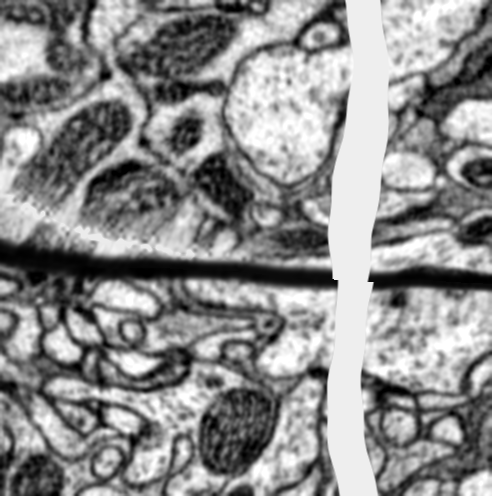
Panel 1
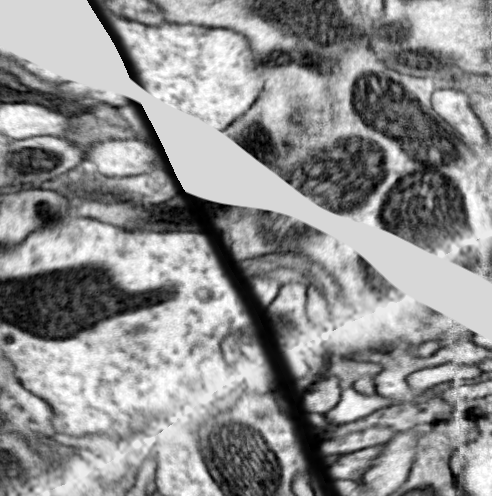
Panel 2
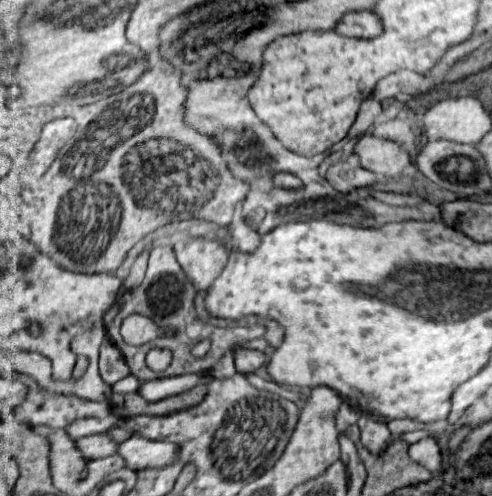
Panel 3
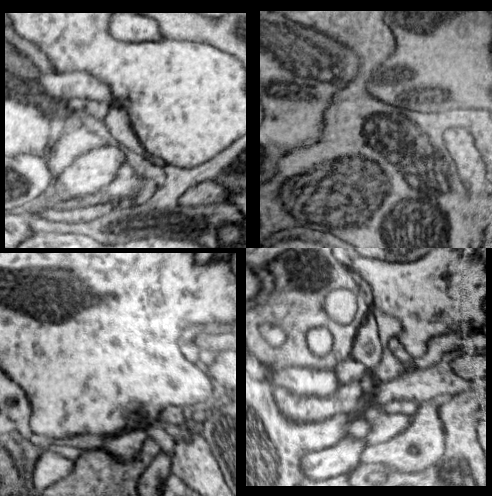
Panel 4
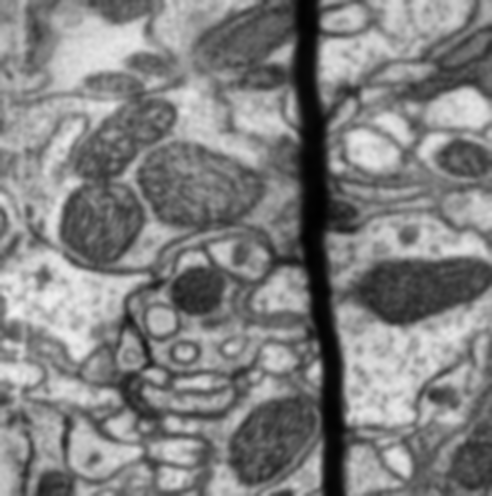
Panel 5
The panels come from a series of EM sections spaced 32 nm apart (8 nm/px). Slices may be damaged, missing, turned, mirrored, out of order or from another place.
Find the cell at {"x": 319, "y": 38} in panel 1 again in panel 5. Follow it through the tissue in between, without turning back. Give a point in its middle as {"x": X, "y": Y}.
{"x": 351, "y": 19}

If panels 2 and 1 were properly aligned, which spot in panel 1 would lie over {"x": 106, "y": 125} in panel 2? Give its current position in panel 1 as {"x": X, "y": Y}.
{"x": 416, "y": 133}

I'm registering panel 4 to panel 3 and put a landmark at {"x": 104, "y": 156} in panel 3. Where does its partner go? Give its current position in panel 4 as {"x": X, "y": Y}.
{"x": 408, "y": 173}

